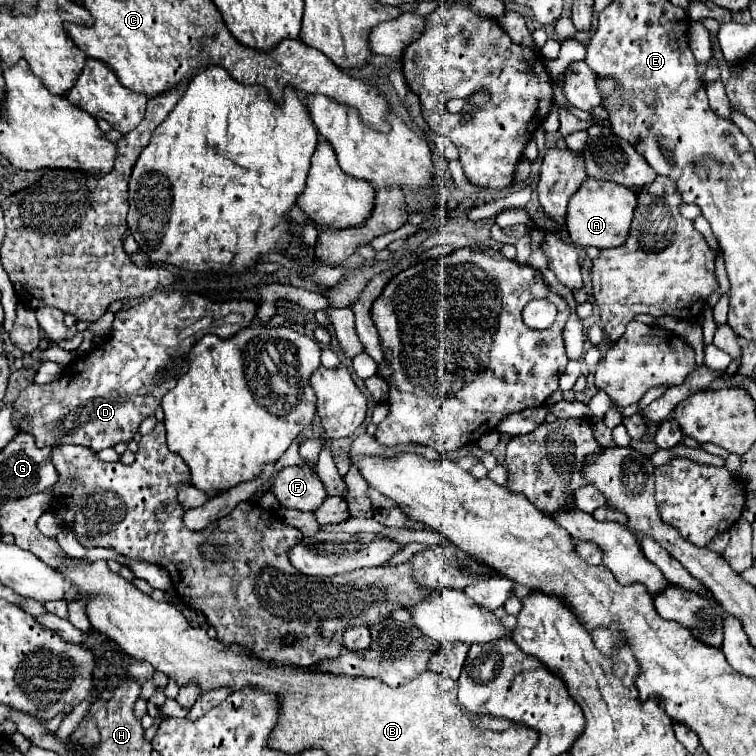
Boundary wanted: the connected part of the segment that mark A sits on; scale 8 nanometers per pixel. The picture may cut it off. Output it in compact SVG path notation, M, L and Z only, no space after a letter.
M586 178L578 192L568 202L566 212L566 232L574 244L612 248L624 244L628 238L628 228L632 222L632 212L636 208L636 194L630 188L612 184L610 180Z

